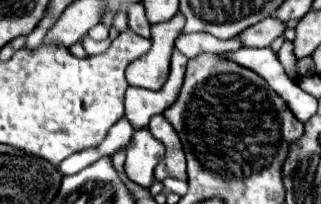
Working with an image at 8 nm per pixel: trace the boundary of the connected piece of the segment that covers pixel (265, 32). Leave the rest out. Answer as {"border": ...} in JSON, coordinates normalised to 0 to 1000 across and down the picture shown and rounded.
{"border":[[[829,88],[810,118],[791,118],[785,137],[766,137],[760,157],[748,157],[741,196],[754,206],[754,225],[822,235],[822,225],[841,225],[847,196],[885,157],[885,137],[891,127],[872,98]]]}

